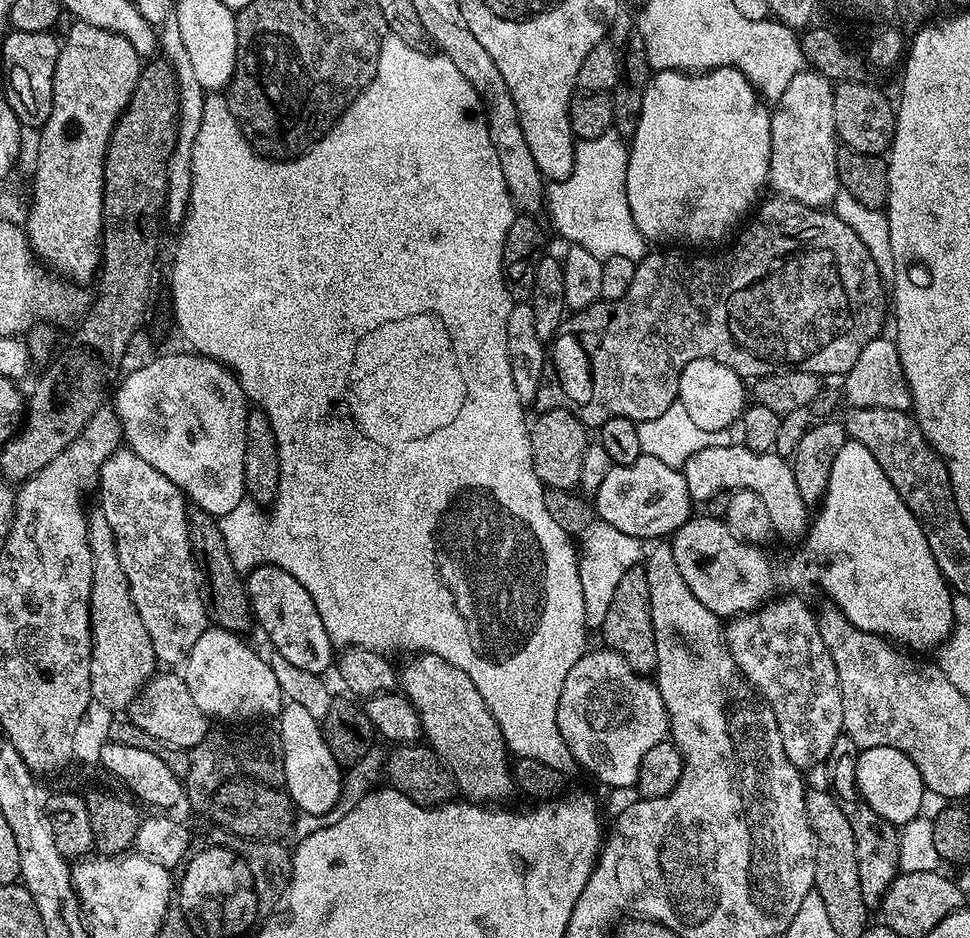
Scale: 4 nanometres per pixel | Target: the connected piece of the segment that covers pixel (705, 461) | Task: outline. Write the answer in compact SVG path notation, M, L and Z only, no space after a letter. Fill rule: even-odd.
M733 442L726 446L714 446L694 454L682 466L686 486L693 501L707 502L719 492L729 490L750 490L766 502L773 533L778 537L799 541L810 527L810 505L798 494L798 482L794 482L792 465L775 451L755 452L745 448L743 443Z

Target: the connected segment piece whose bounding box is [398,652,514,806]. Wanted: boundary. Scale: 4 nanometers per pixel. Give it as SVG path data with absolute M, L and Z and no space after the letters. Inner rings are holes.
M429 652L413 655L398 676L402 692L412 701L423 728L423 739L452 775L465 801L496 806L514 792L514 768L496 715L486 706L478 686L462 670Z

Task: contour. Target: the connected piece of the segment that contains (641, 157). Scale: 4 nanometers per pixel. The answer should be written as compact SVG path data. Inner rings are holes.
M712 68L708 72L695 74L690 72L673 72L671 70L657 71L649 79L646 90L642 94L642 114L638 118L638 126L630 138L628 165L626 166L626 198L634 218L634 224L643 234L644 239L648 242L657 240L660 243L657 245L660 246L689 244L690 247L696 248L692 250L708 250L711 249L708 248L711 244L720 244L728 235L731 237L733 235L732 227L744 215L747 217L753 211L754 205L761 199L760 191L766 188L768 184L770 154L772 153L771 121L769 105L765 103L760 93L752 87L751 82L737 68Z

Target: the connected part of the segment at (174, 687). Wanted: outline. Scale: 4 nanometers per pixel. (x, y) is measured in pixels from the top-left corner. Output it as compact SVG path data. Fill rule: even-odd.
M161 671L144 685L138 703L131 709L130 718L135 724L142 726L146 734L154 734L154 738L158 738L162 743L177 750L190 750L198 746L202 738L206 738L206 734L210 731L210 717L202 710L198 710L183 675L176 673L175 676L172 672L175 671Z

